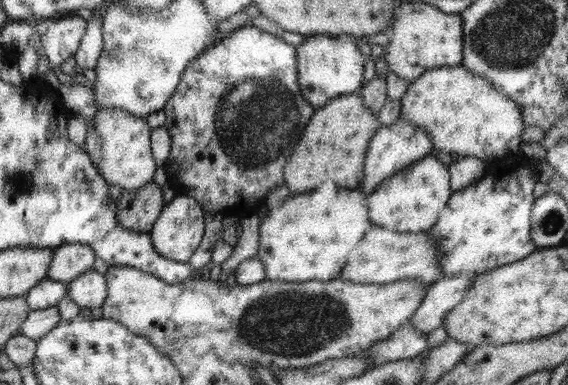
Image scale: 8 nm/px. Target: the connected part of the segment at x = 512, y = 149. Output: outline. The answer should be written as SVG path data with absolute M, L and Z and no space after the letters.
M461 65L425 71L407 87L406 93L399 100L400 117L411 121L417 127L423 127L429 133L434 155L442 151L450 155L456 153L461 157L477 157L491 166L505 156L519 154L522 148L520 135L526 125L522 121L522 110L518 104L505 97L503 93L498 93L487 79L474 75Z

